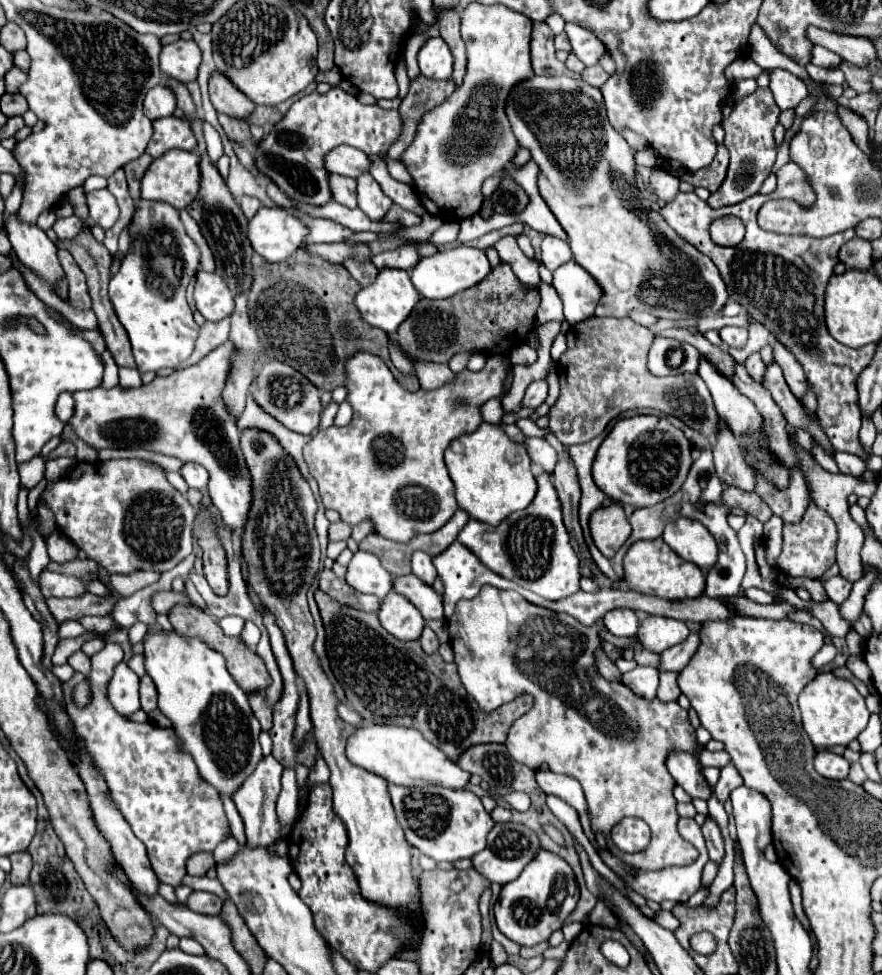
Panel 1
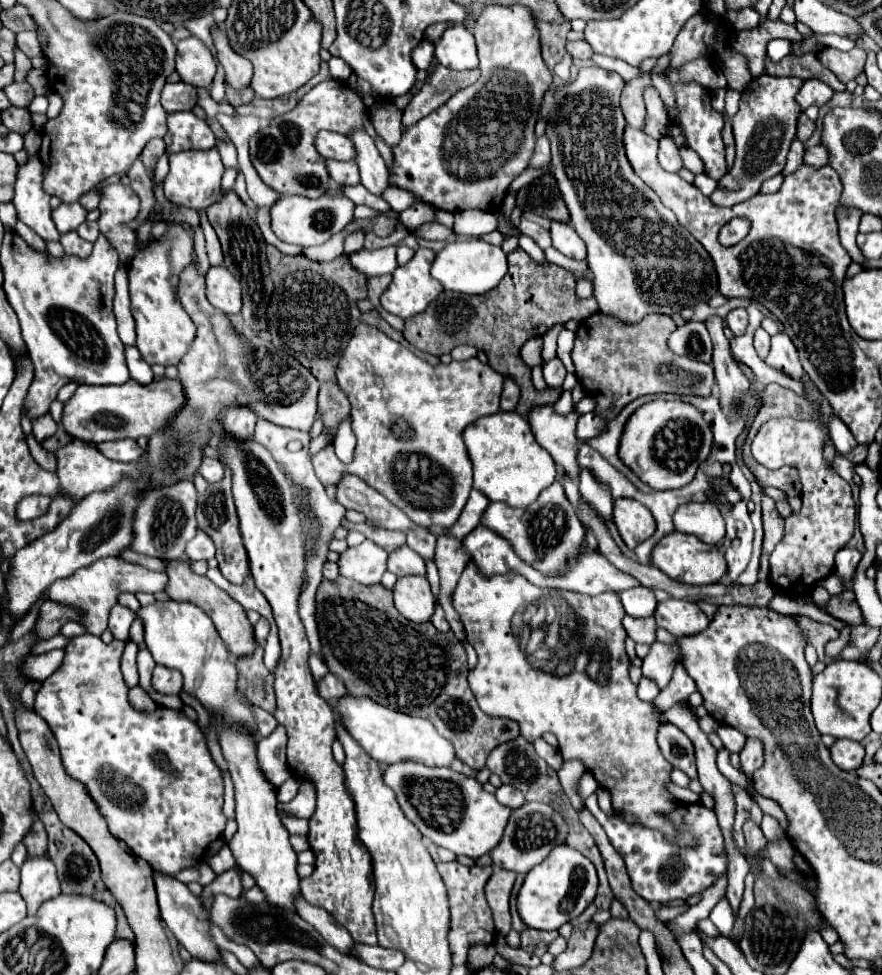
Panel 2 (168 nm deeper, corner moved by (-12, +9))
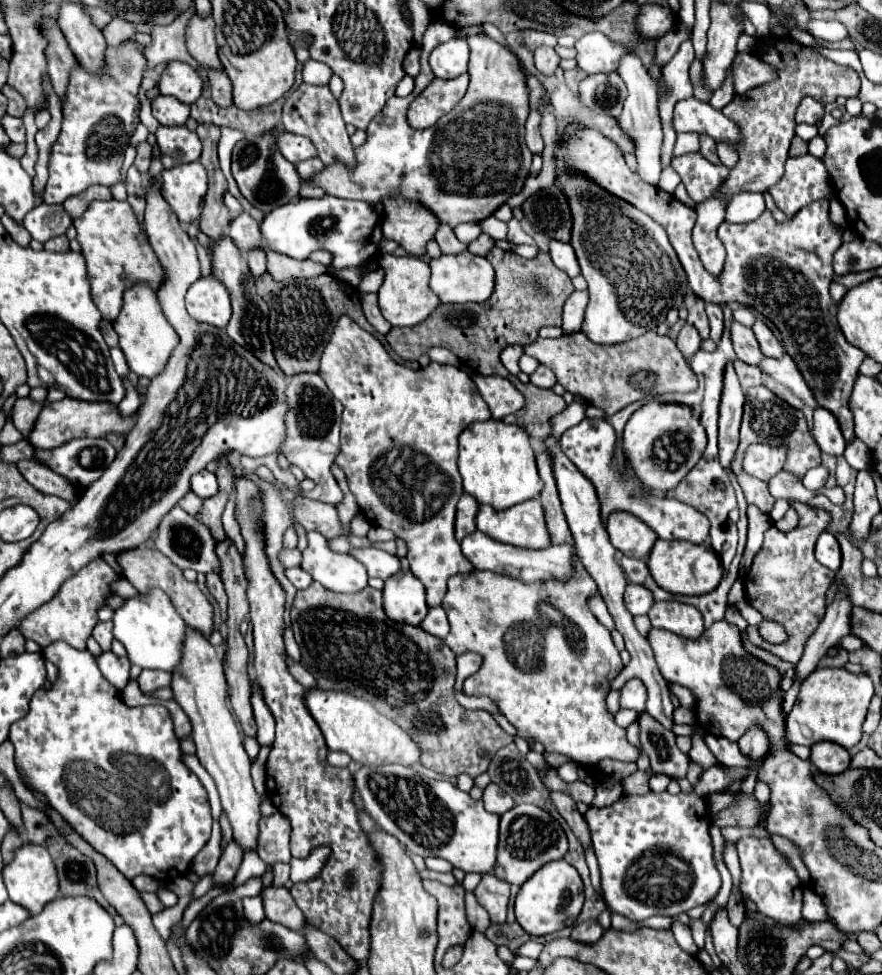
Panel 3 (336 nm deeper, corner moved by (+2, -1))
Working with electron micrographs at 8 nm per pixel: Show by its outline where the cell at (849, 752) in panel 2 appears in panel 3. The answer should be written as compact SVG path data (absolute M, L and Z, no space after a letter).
M822 741L810 747L810 763L822 773L834 775L850 767L850 755L846 749L842 749L842 745L832 741Z

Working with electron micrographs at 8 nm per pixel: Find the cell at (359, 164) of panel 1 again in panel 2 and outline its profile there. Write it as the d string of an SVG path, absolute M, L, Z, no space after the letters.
M320 131L316 135L316 149L320 149L320 155L326 159L336 159L336 161L354 161L356 159L356 147L352 139L340 133L332 131Z

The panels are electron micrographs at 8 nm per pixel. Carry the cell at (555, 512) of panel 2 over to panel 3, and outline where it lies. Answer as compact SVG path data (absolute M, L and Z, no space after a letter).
M538 499L518 503L506 511L480 505L476 525L480 531L502 543L526 549L544 549L550 545L542 503Z

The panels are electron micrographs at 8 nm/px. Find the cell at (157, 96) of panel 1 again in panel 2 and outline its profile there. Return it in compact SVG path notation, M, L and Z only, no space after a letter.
M166 83L162 89L162 107L166 113L188 111L196 105L196 89L186 83Z

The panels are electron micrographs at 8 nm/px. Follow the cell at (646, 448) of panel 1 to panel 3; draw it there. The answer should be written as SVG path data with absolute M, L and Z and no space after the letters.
M650 401L642 405L626 423L624 451L638 479L652 491L674 489L698 463L706 447L706 433L688 405Z

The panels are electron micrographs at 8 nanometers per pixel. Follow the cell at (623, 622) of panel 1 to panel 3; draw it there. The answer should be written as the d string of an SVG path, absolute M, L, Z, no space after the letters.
M630 583L624 593L624 603L632 615L646 615L654 603L654 595L644 585Z

